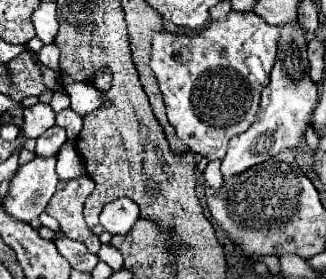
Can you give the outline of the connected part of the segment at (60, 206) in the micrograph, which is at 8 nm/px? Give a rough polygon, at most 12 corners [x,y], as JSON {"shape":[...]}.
{"shape":[[87,174],[59,182],[45,212],[64,236],[101,248],[83,220],[83,202],[95,184]]}

